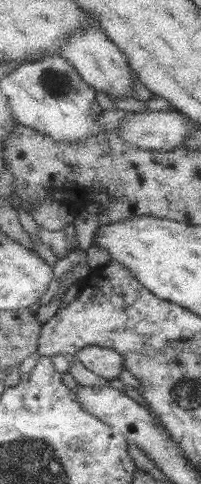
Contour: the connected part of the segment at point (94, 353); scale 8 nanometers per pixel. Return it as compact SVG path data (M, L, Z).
M81 348L76 356L89 370L109 380L119 378L125 370L125 356L111 348Z

